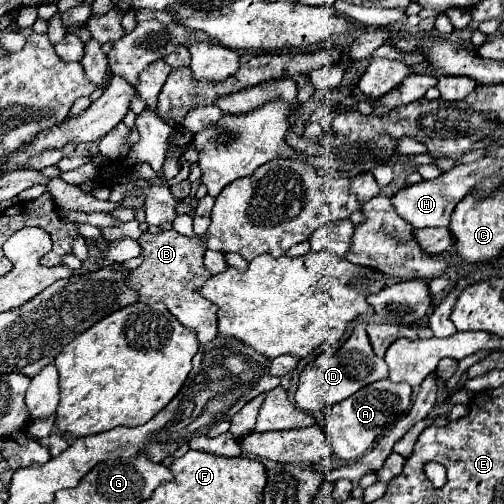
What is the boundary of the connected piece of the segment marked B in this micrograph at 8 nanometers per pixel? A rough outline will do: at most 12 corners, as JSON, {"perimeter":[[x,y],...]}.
{"perimeter":[[199,236],[139,238],[129,272],[139,302],[163,302],[201,346],[217,308],[197,292],[211,278]]}

